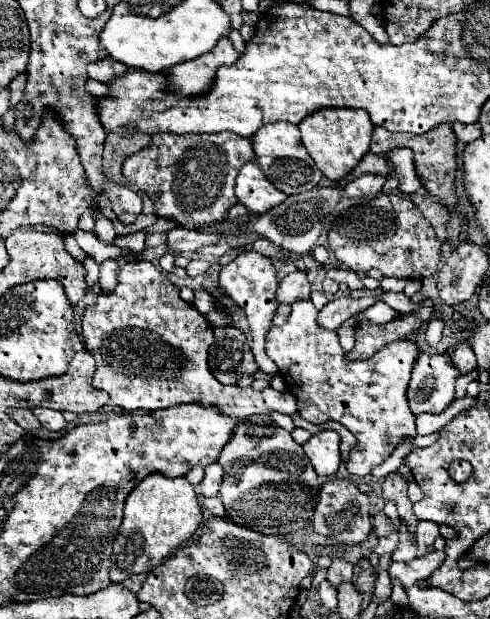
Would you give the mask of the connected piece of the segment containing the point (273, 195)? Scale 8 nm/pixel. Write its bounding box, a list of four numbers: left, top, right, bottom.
[235,163,287,215]

